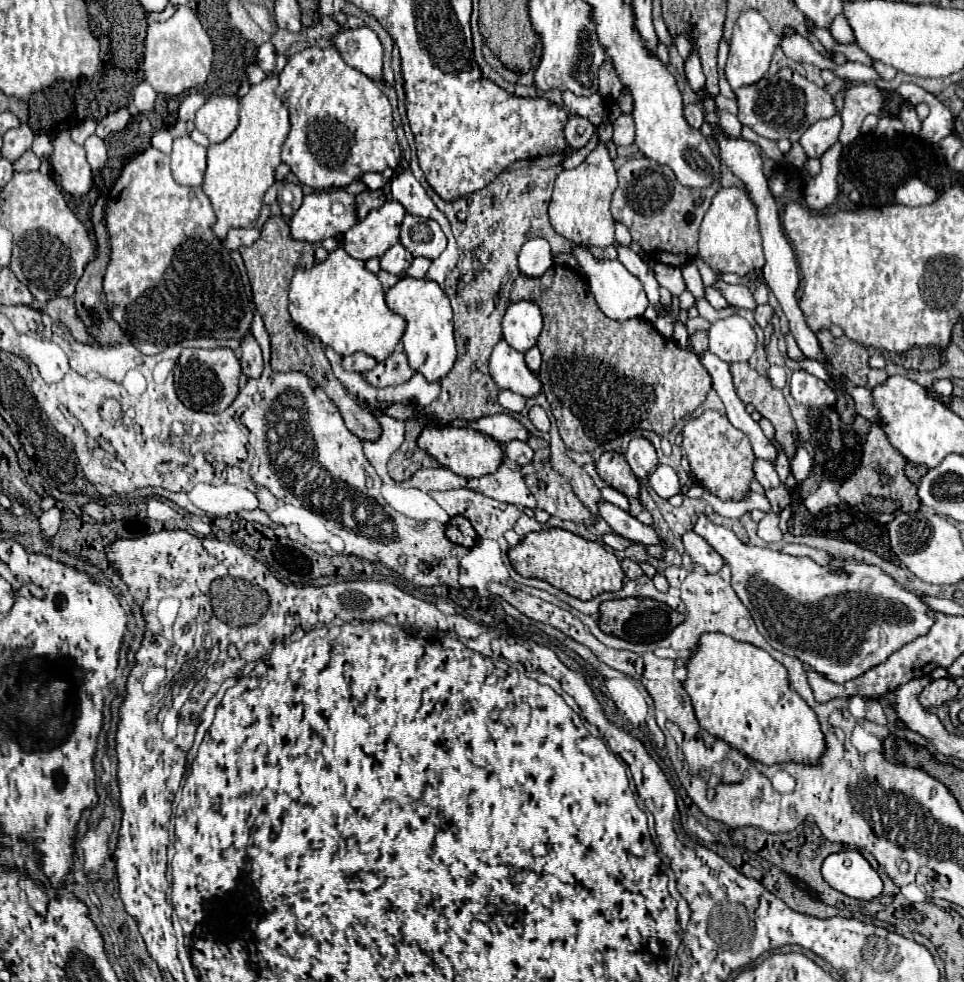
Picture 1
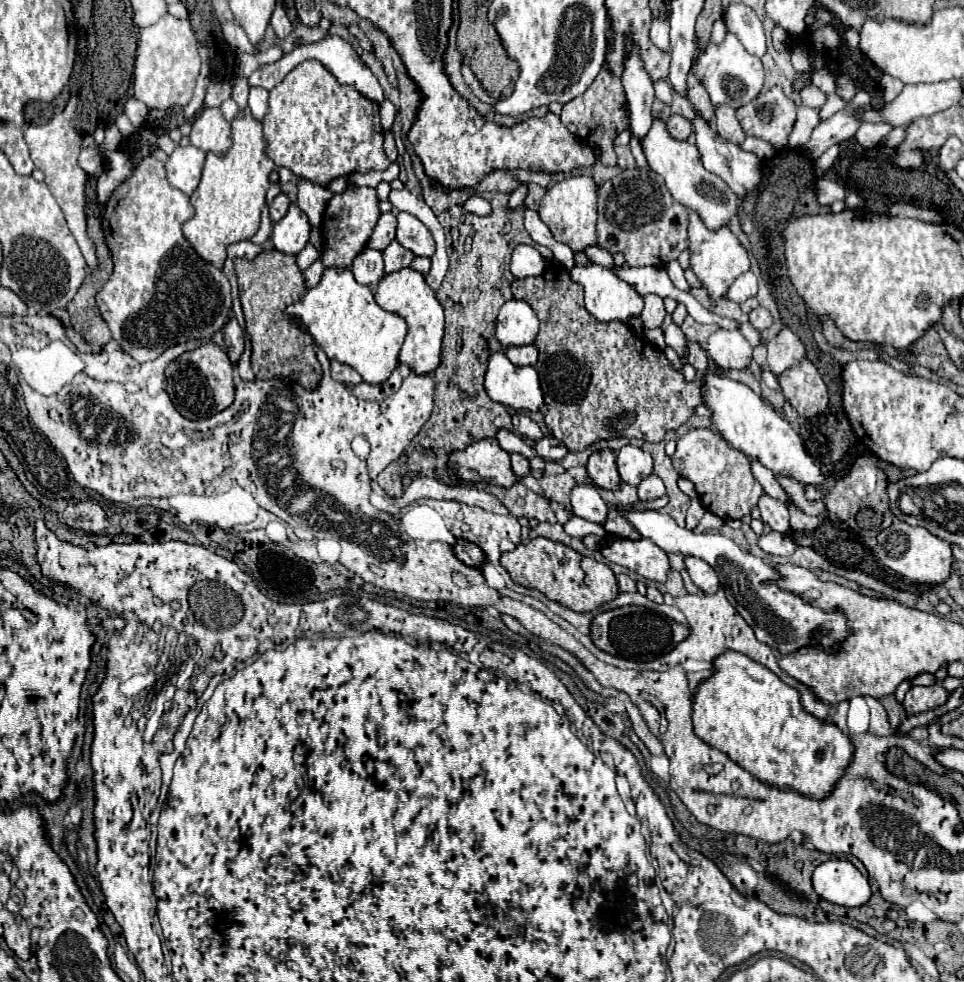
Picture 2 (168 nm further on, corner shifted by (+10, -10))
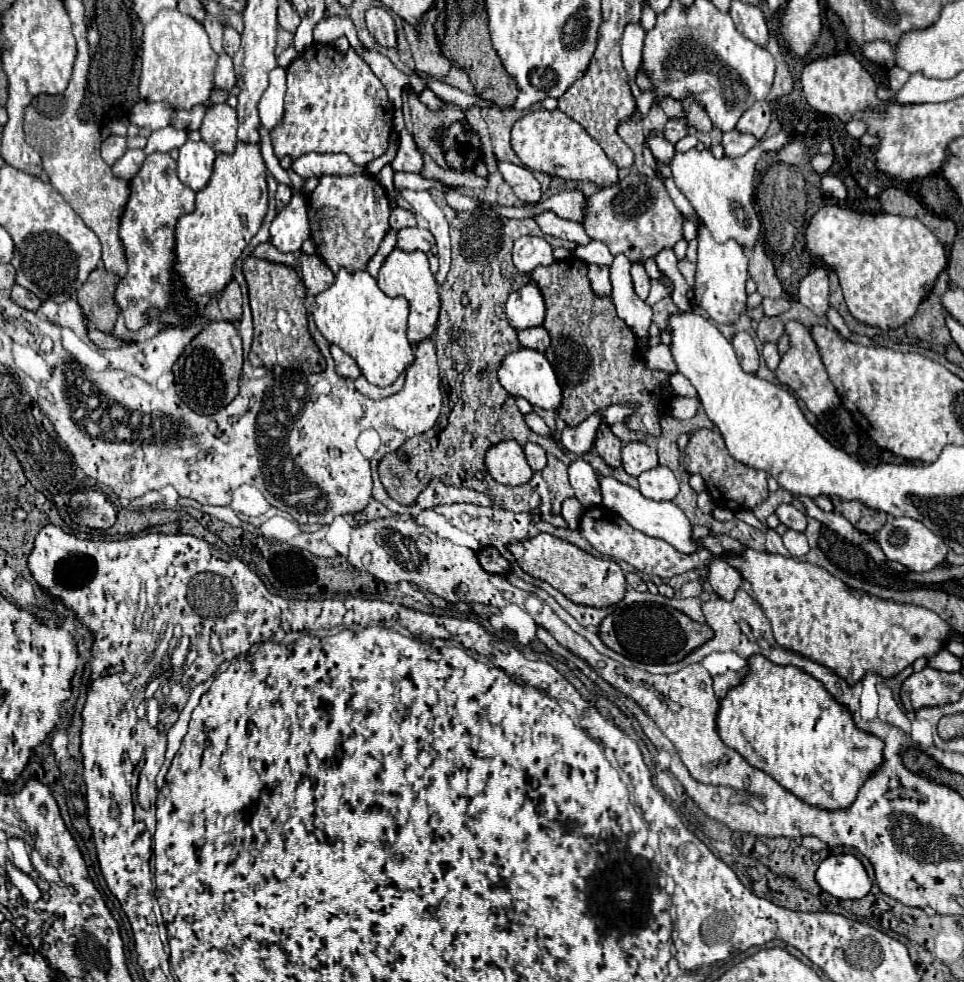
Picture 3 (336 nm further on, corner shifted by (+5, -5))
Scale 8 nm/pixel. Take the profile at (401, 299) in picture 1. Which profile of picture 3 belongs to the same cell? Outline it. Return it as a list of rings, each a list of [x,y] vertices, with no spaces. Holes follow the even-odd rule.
[[[395,248],[385,264],[379,270],[377,276],[377,284],[379,288],[389,294],[391,298],[395,296],[405,296],[409,302],[409,330],[407,330],[407,338],[411,340],[411,344],[421,342],[421,338],[431,338],[435,328],[437,328],[437,320],[439,320],[439,310],[441,310],[441,300],[439,300],[439,284],[435,282],[435,276],[429,270],[429,262],[425,252],[403,252],[399,248]]]

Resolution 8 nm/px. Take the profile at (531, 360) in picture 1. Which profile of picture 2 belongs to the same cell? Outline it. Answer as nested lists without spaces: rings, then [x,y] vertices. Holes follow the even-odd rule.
[[[530,343],[530,345],[518,345],[518,347],[508,347],[506,349],[506,355],[508,355],[508,359],[512,359],[512,363],[516,363],[516,365],[536,365],[536,361],[538,361],[538,349],[536,349],[536,345],[534,343]]]

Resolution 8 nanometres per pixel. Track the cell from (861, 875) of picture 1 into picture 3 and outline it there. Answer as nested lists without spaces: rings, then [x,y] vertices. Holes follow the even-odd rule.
[[[853,854],[825,858],[819,864],[815,878],[825,892],[841,900],[865,898],[871,890],[871,880],[865,872],[865,866]]]

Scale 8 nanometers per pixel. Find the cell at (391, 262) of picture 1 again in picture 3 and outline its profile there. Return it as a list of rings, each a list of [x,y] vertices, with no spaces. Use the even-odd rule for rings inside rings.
[[[403,228],[397,234],[397,248],[405,250],[405,252],[429,252],[433,246],[433,234],[429,230],[421,230],[421,228]]]

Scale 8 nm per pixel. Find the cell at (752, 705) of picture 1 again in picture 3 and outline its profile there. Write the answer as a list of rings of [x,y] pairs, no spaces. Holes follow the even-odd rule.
[[[753,654],[753,658],[749,658],[747,662],[747,676],[739,686],[729,688],[725,698],[719,700],[715,720],[719,738],[729,748],[737,750],[753,768],[769,774],[803,802],[825,810],[851,806],[861,784],[881,764],[883,742],[873,734],[857,730],[851,712],[845,706],[837,704],[833,696],[823,688],[823,684],[803,670],[795,666],[777,666],[761,654]]]

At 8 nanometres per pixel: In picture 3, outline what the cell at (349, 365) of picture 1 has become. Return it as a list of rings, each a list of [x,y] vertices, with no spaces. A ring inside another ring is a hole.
[[[331,346],[331,356],[335,360],[335,368],[337,368],[339,376],[351,378],[351,380],[355,380],[355,378],[361,376],[361,370],[359,370],[357,362],[351,356],[347,356],[339,346]]]

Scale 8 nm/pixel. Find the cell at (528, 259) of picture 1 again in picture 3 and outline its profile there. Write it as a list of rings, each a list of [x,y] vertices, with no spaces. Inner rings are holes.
[[[521,236],[513,246],[513,264],[519,272],[529,274],[535,266],[553,264],[553,248],[545,242],[545,238]]]

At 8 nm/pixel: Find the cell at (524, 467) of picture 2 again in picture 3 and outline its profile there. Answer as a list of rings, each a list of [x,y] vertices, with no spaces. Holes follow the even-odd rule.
[[[529,442],[529,444],[523,446],[523,450],[525,450],[525,456],[527,456],[527,462],[529,462],[531,470],[543,470],[545,468],[547,458],[545,458],[545,450],[539,444]]]

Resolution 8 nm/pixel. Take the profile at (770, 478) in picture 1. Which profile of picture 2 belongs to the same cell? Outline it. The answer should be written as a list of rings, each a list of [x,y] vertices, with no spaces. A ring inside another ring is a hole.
[[[762,495],[758,501],[758,509],[760,509],[760,519],[766,525],[770,525],[774,531],[786,533],[790,529],[788,507],[784,507],[784,503],[776,503],[776,499]]]

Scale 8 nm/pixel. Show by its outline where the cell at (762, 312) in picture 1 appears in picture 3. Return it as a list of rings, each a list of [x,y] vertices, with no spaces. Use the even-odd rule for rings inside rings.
[[[765,298],[761,306],[763,306],[765,316],[779,316],[779,314],[783,314],[783,312],[787,312],[791,308],[791,302],[785,300],[785,298],[779,298],[779,300]]]

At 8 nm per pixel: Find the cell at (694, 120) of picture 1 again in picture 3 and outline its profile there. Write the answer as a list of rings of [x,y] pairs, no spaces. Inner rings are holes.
[[[671,118],[665,126],[665,138],[671,142],[671,144],[677,144],[683,136],[687,136],[689,128],[687,128],[687,122],[683,118]]]

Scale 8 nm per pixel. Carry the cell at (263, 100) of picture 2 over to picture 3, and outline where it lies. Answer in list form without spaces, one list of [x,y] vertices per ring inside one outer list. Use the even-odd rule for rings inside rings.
[[[275,68],[269,74],[269,86],[257,104],[261,124],[271,130],[283,118],[283,96],[285,96],[285,70]]]

